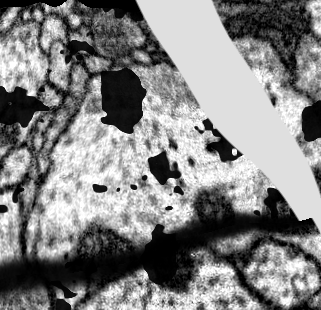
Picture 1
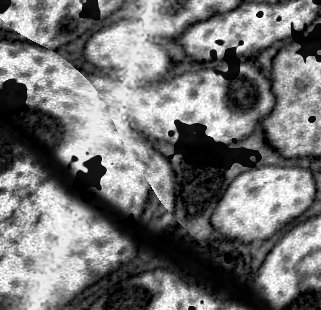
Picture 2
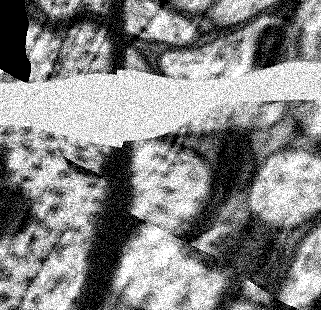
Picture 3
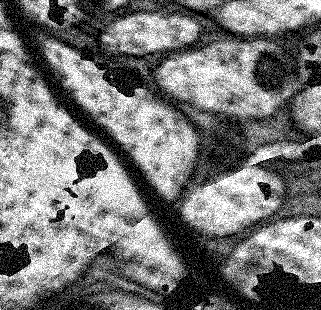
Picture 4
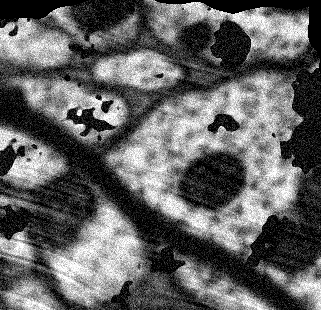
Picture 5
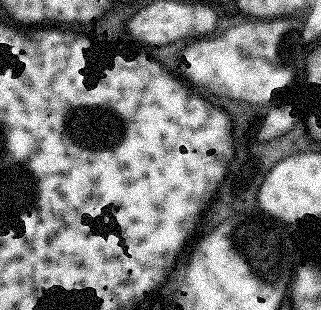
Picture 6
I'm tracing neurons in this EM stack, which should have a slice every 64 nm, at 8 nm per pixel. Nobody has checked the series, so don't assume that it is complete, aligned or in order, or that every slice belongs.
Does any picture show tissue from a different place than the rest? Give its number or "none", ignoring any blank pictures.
1

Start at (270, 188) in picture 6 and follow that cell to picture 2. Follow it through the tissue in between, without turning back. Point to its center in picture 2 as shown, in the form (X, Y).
(260, 201)

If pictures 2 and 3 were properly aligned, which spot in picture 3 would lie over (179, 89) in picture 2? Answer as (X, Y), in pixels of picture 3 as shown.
(204, 55)

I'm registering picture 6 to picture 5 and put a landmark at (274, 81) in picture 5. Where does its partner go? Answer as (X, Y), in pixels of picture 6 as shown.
(38, 39)

